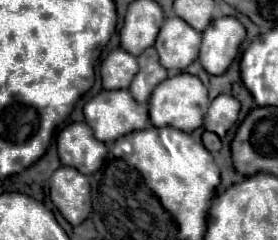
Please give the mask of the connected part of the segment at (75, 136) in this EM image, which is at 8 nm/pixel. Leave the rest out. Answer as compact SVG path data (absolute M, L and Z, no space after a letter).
M85 122L69 124L59 132L57 152L61 164L77 168L81 174L97 172L107 156L105 144L93 138L93 132Z

